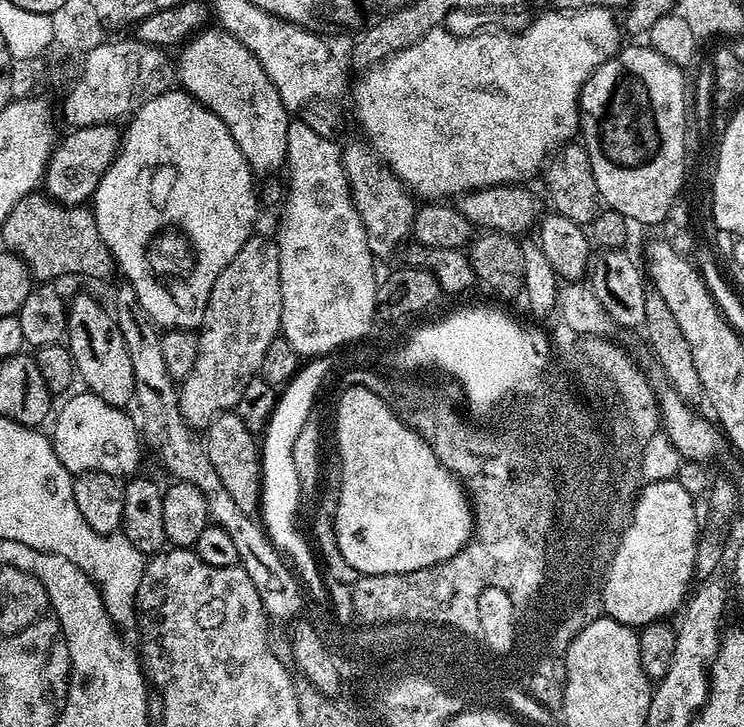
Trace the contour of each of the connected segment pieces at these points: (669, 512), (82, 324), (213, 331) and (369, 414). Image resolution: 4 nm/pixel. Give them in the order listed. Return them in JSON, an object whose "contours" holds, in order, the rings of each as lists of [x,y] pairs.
{"contours":[[[[673,478],[669,480],[653,480],[643,485],[645,488],[638,492],[634,503],[630,508],[630,523],[621,531],[620,541],[618,542],[618,554],[616,556],[616,564],[612,564],[612,572],[608,576],[608,607],[605,609],[604,615],[609,616],[611,620],[617,620],[623,624],[633,626],[643,626],[645,624],[653,624],[656,620],[662,620],[671,617],[671,612],[679,613],[684,608],[686,601],[690,596],[690,589],[694,584],[696,574],[695,550],[696,543],[702,531],[702,523],[696,517],[697,501],[688,491],[680,485],[679,479]]],[[[73,295],[67,301],[66,347],[72,356],[76,376],[87,391],[102,401],[112,407],[127,409],[135,398],[135,376],[122,331],[107,307],[104,309],[92,296],[82,295]]],[[[253,234],[218,274],[204,307],[194,370],[179,385],[181,414],[193,429],[206,428],[211,420],[236,407],[246,382],[257,379],[262,357],[270,342],[281,335],[282,286],[275,239]]],[[[352,384],[343,390],[345,392],[341,394],[340,401],[336,404],[336,437],[334,437],[335,446],[342,460],[342,486],[338,494],[337,514],[333,520],[334,537],[341,544],[342,556],[362,576],[413,572],[414,570],[429,568],[435,564],[449,563],[452,556],[462,551],[465,544],[474,536],[474,513],[470,507],[469,497],[459,479],[453,476],[446,466],[440,464],[440,460],[435,456],[434,449],[425,442],[415,429],[405,425],[382,398],[371,393],[368,389],[364,389],[360,384]]]]}

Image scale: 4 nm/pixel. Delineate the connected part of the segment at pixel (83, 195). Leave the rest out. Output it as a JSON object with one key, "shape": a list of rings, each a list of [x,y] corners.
{"shape":[[[111,123],[86,128],[72,128],[69,136],[65,140],[63,137],[52,149],[52,156],[44,168],[43,191],[58,204],[87,205],[96,192],[102,174],[106,174],[106,170],[116,157],[118,151],[116,127],[115,123]]]}

